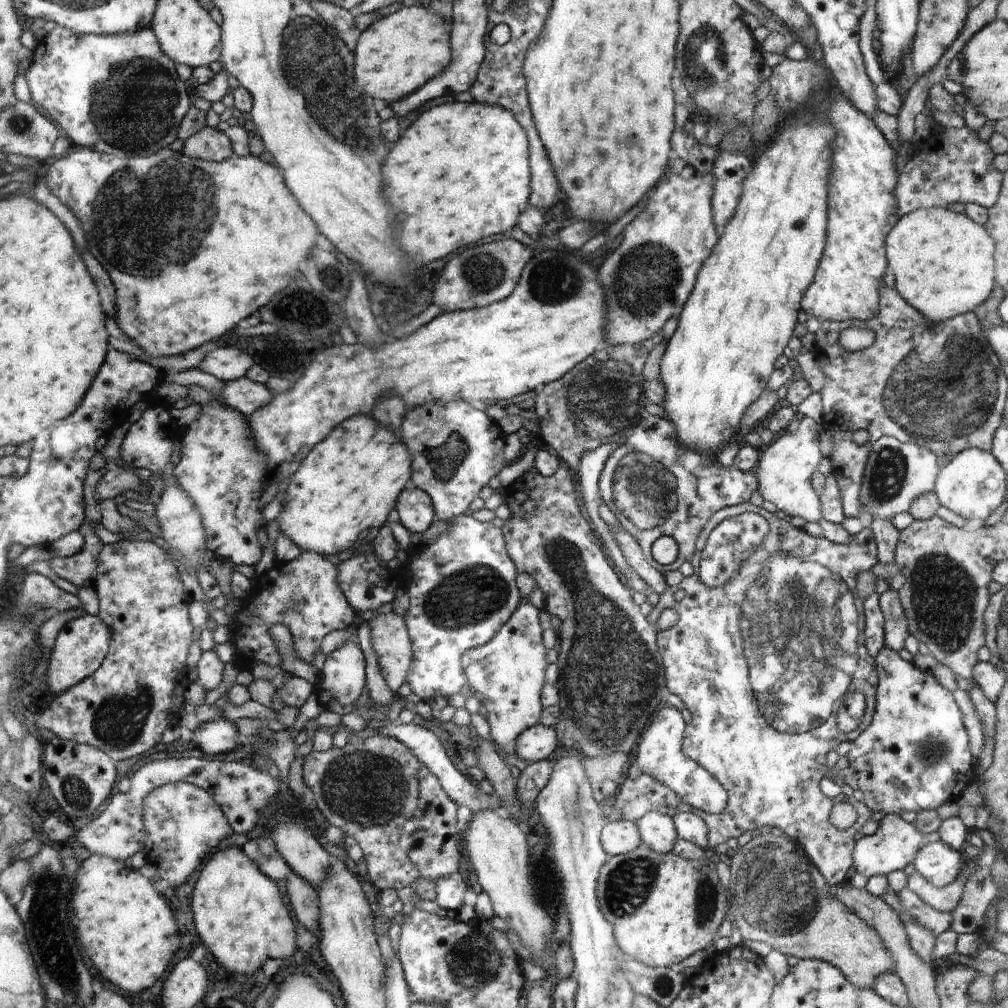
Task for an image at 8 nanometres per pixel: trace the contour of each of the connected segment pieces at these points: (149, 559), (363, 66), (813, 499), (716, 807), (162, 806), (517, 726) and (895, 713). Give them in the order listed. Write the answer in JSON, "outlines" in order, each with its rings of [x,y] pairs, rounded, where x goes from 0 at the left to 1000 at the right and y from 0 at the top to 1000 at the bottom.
{"outlines":[[[[106,534],[98,554],[95,584],[100,597],[99,611],[110,623],[110,646],[102,662],[89,674],[58,689],[44,705],[37,721],[48,722],[59,731],[98,742],[114,755],[133,752],[153,744],[167,722],[179,718],[185,698],[187,649],[194,634],[189,614],[190,591],[184,582],[173,554],[155,538]]],[[[424,5],[395,6],[383,11],[382,15],[372,21],[361,32],[357,32],[353,48],[352,58],[352,82],[357,93],[363,93],[369,99],[380,101],[382,105],[395,101],[416,90],[429,79],[440,71],[449,60],[446,32],[442,32],[440,20]]],[[[802,414],[796,415],[793,421],[789,431],[778,431],[755,445],[754,460],[748,471],[758,497],[764,497],[772,507],[778,507],[781,514],[797,514],[800,519],[812,519],[816,515],[814,499],[808,488],[808,482],[804,482],[804,472],[808,471],[812,458],[815,456],[812,444],[812,421]]],[[[665,699],[657,700],[647,712],[643,725],[639,726],[630,748],[630,755],[638,767],[651,771],[659,780],[667,783],[680,798],[702,810],[712,808],[721,799],[721,786],[714,776],[689,754],[681,751],[676,743],[681,717],[677,708]]],[[[185,775],[153,784],[144,794],[143,813],[146,830],[142,844],[147,856],[152,857],[157,868],[170,875],[173,881],[187,875],[200,861],[202,853],[233,826],[216,795],[203,782]]],[[[526,596],[517,598],[515,604],[503,616],[502,621],[486,638],[480,639],[476,643],[468,643],[459,651],[459,661],[463,667],[464,679],[468,681],[469,690],[477,693],[478,699],[482,702],[484,710],[481,713],[486,719],[490,737],[494,739],[494,744],[498,747],[500,754],[506,758],[511,752],[514,752],[512,732],[516,730],[516,726],[533,719],[540,702],[536,692],[538,692],[538,683],[545,658],[542,653],[543,645],[539,639],[536,606]]],[[[875,643],[867,657],[872,675],[869,708],[840,748],[850,770],[850,782],[856,788],[855,796],[870,812],[881,807],[930,804],[937,796],[948,796],[966,768],[961,730],[947,692],[931,679],[925,665],[911,665],[883,643]]]]}

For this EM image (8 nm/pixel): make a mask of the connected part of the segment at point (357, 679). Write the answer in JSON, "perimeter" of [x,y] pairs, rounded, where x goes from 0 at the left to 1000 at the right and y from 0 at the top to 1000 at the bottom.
{"perimeter":[[[343,638],[329,648],[322,650],[323,657],[316,666],[315,677],[311,688],[315,690],[315,696],[323,704],[334,706],[339,710],[352,704],[352,699],[363,685],[363,652],[355,639]]]}

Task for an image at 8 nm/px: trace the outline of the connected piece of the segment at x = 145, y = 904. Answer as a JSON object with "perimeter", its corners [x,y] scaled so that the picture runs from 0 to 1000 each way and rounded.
{"perimeter":[[[91,848],[88,852],[83,852],[79,858],[74,872],[74,881],[73,903],[79,913],[77,927],[83,935],[87,948],[91,950],[91,954],[95,956],[102,970],[122,982],[135,984],[135,986],[155,978],[155,974],[165,966],[175,944],[179,942],[181,929],[171,899],[155,883],[151,873],[147,873],[138,862],[131,860],[129,853],[120,854],[113,850]]]}

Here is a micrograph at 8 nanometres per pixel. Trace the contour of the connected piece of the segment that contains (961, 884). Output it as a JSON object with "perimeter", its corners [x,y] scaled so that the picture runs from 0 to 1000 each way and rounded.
{"perimeter":[[[958,856],[952,869],[948,869],[948,873],[937,881],[931,881],[931,879],[924,877],[908,864],[901,870],[900,881],[909,885],[909,888],[913,889],[916,895],[929,904],[938,907],[945,906],[947,901],[951,899],[952,893],[955,892],[956,881],[966,863],[968,863],[968,859],[962,859],[961,856]]]}

